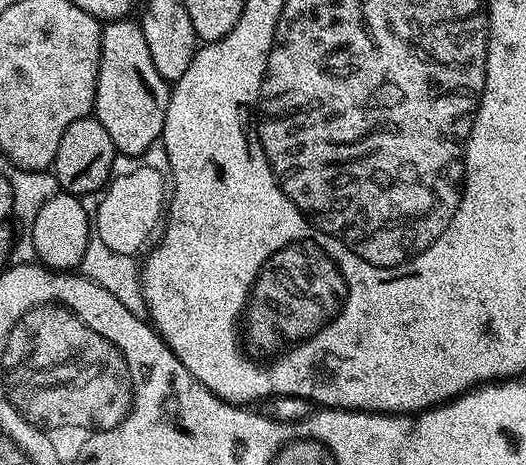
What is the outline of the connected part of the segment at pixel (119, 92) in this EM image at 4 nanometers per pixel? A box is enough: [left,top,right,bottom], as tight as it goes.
[94,17,170,155]

